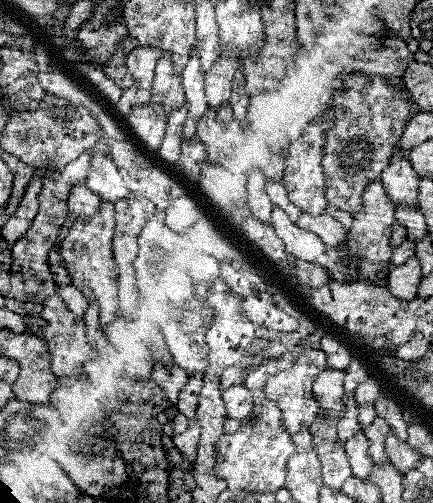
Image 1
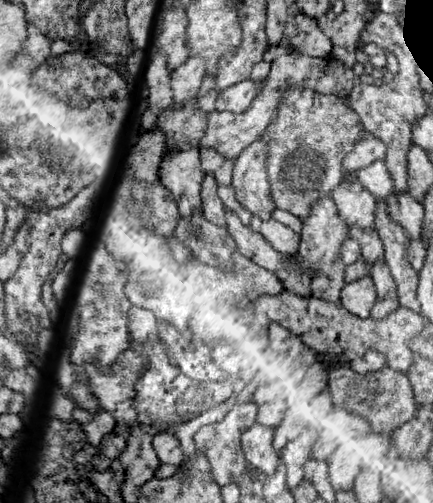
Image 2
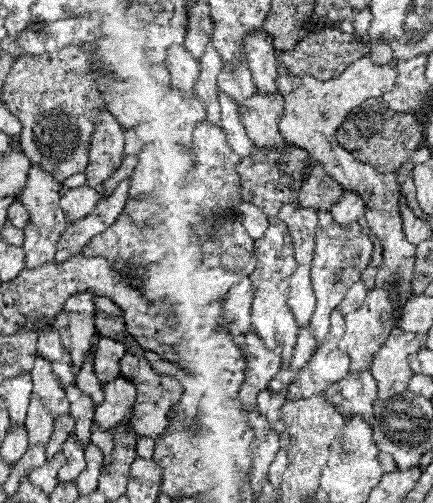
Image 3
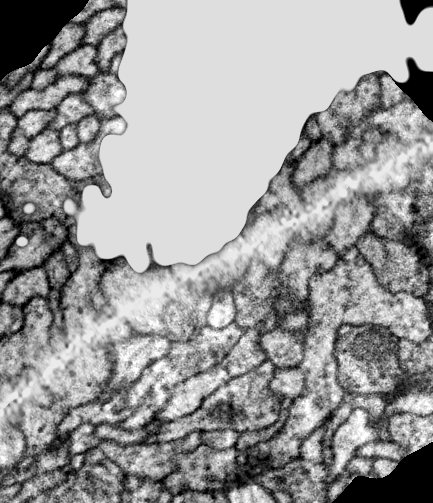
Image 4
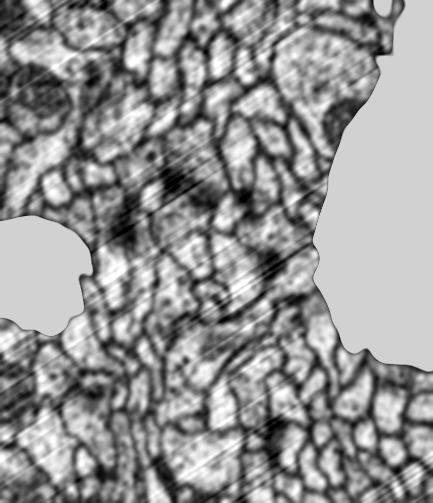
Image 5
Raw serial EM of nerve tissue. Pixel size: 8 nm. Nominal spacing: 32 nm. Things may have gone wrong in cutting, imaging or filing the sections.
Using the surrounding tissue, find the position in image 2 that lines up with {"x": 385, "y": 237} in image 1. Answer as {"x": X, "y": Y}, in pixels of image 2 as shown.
{"x": 338, "y": 251}

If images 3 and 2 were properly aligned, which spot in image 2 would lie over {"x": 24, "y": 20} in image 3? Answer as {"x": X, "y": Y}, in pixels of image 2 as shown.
{"x": 337, "y": 55}

